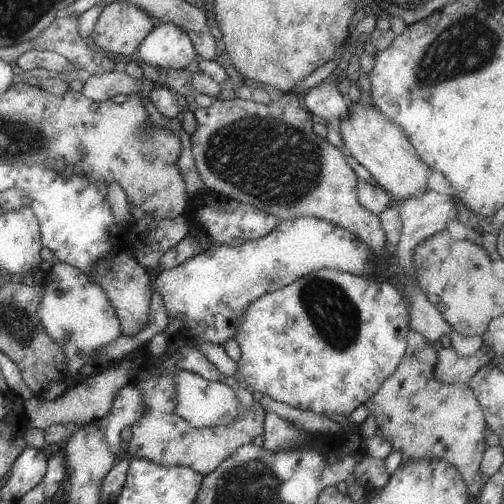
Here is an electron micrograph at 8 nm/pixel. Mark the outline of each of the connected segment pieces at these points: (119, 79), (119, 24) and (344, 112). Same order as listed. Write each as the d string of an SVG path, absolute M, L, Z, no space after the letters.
M105 70L101 74L90 75L82 85L82 93L94 101L107 101L115 94L130 96L132 92L142 91L144 88L151 88L149 80L138 80L127 76L124 72Z
M112 2L101 9L90 36L102 50L128 56L135 54L140 42L155 25L141 8L129 2Z
M328 77L303 93L307 110L331 124L349 116L349 102L339 93L336 82L333 77Z

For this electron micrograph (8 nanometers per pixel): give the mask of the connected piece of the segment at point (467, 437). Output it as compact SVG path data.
M408 328L406 350L396 370L379 386L379 389L365 403L369 415L375 419L381 436L391 445L391 452L400 452L401 462L411 463L422 459L436 459L449 464L460 475L468 494L476 496L481 488L480 464L486 450L484 439L487 432L484 415L473 392L466 385L454 383L443 385L434 376L437 354L433 342Z

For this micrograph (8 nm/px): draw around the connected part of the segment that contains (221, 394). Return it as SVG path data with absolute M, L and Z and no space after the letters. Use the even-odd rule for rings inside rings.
M186 370L175 372L175 392L177 401L175 414L182 416L191 428L225 427L240 414L240 405L231 387L226 384L218 384L217 381L209 381Z

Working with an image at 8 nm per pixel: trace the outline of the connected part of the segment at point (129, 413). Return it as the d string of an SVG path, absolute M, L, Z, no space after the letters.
M133 381L119 388L106 415L108 423L103 426L105 442L116 461L122 458L121 453L125 450L125 444L120 437L121 430L135 424L143 416L141 414L141 394L137 392Z

